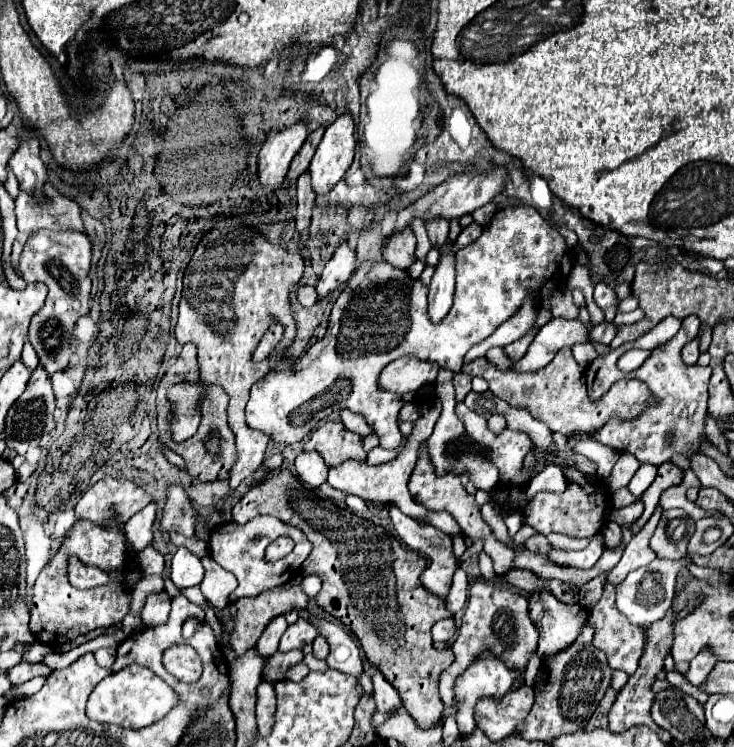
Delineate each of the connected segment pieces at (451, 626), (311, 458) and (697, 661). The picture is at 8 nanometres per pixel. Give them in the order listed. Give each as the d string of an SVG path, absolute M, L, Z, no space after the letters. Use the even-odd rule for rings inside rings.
M453 618L439 620L433 624L433 640L435 642L449 642L449 640L453 640L455 630L457 630L457 626L455 626Z
M317 452L299 454L295 460L295 470L303 482L307 482L313 488L319 488L327 480L327 464Z
M709 650L699 652L699 656L695 656L695 658L691 660L691 666L689 666L685 678L687 678L693 686L701 686L703 680L707 680L707 676L709 676L709 672L711 672L711 666L715 666L715 662L717 662L717 660L715 660L715 656L711 656Z

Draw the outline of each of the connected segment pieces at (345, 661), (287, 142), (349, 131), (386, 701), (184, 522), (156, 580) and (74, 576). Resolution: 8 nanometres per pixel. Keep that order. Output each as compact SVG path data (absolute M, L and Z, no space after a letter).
M307 610L299 612L303 620L309 620L313 626L317 626L319 630L319 636L323 636L329 646L331 646L331 652L327 656L327 666L329 668L335 668L335 670L343 670L343 672L349 672L351 676L359 676L359 672L363 672L363 666L361 666L361 656L359 656L359 648L353 640L351 634L347 634L339 624L333 624L325 618L319 618L319 616L313 616L309 614Z
M297 122L281 132L271 132L259 152L259 182L265 194L273 194L287 176L289 164L307 138L307 124Z
M351 114L339 116L327 130L311 160L309 174L315 194L327 194L349 170L355 156L355 124Z
M381 672L373 676L373 686L375 686L377 710L383 714L395 714L401 708L401 698L395 692L395 688L381 676Z
M169 486L169 498L163 510L161 526L165 532L179 532L187 538L195 536L195 524L197 524L197 512L183 492L181 486Z
M143 576L137 586L133 588L133 594L131 594L131 610L129 614L141 618L141 610L145 606L145 600L149 594L155 594L155 592L163 592L165 590L165 584L163 584L163 578L161 576Z
M77 556L67 558L67 578L69 578L69 584L75 588L93 588L109 582L109 574L105 570L87 566Z

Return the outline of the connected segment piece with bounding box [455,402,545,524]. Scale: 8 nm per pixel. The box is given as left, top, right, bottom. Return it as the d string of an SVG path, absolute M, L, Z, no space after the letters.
M459 402L459 404L455 406L455 412L457 412L457 416L463 420L467 434L469 434L481 448L489 448L489 460L499 468L499 484L495 486L493 502L495 502L499 508L507 510L507 512L521 512L521 520L523 520L523 524L525 524L525 516L527 516L527 514L525 514L525 508L531 504L531 498L525 494L525 486L531 482L531 478L535 478L535 476L545 468L543 464L537 464L533 470L525 470L525 468L523 468L525 456L535 448L533 440L531 440L525 432L517 432L517 430L509 430L509 428L505 428L505 430L499 432L499 434L491 432L489 426L487 426L487 420L485 420L483 416L471 412L463 402Z

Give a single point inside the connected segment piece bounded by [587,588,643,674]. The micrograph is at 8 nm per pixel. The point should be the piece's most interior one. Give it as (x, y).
(623, 643)

